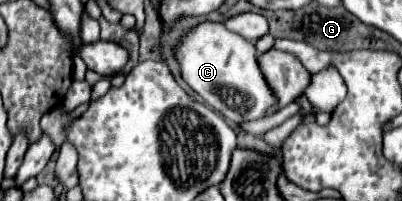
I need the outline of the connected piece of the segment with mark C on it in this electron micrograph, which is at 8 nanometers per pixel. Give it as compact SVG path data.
M200 22L182 34L180 42L174 46L174 58L184 82L200 94L208 106L218 110L226 120L230 118L230 122L262 118L276 102L258 68L256 56L258 52L254 44L234 32L228 32L222 22Z

